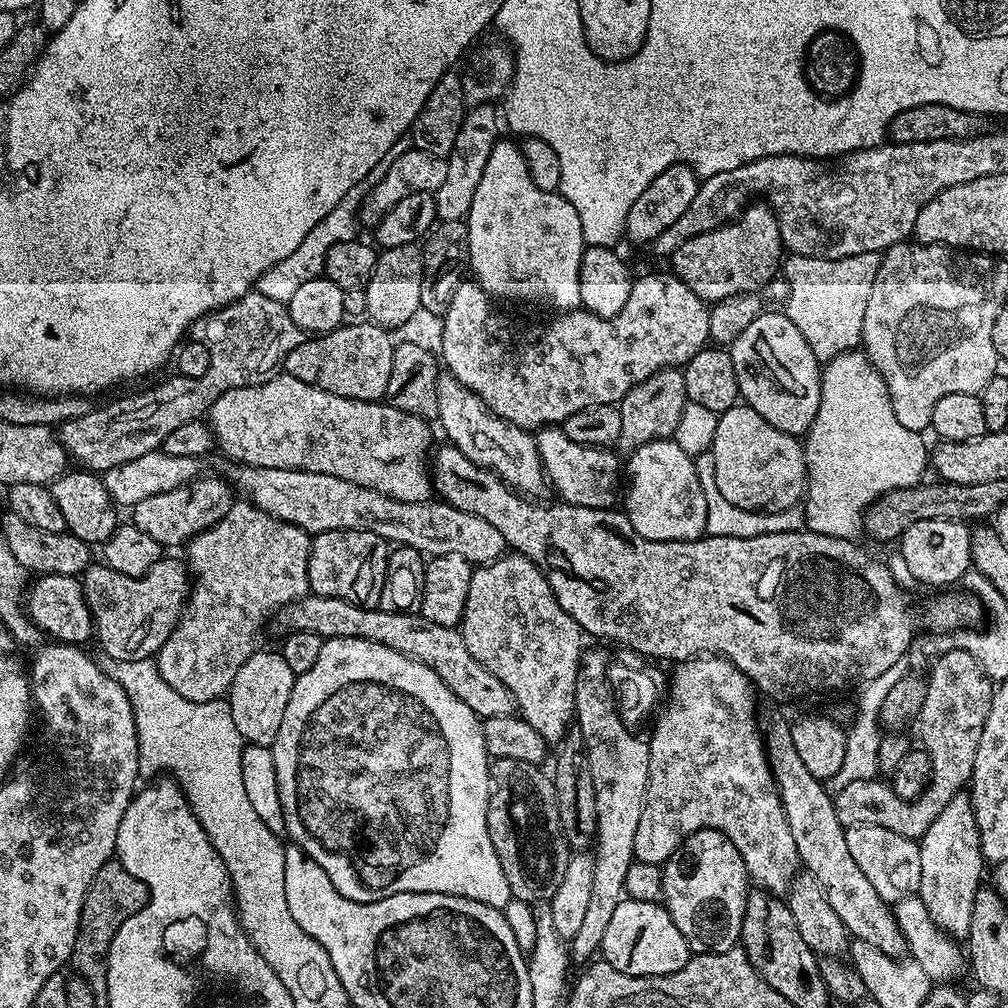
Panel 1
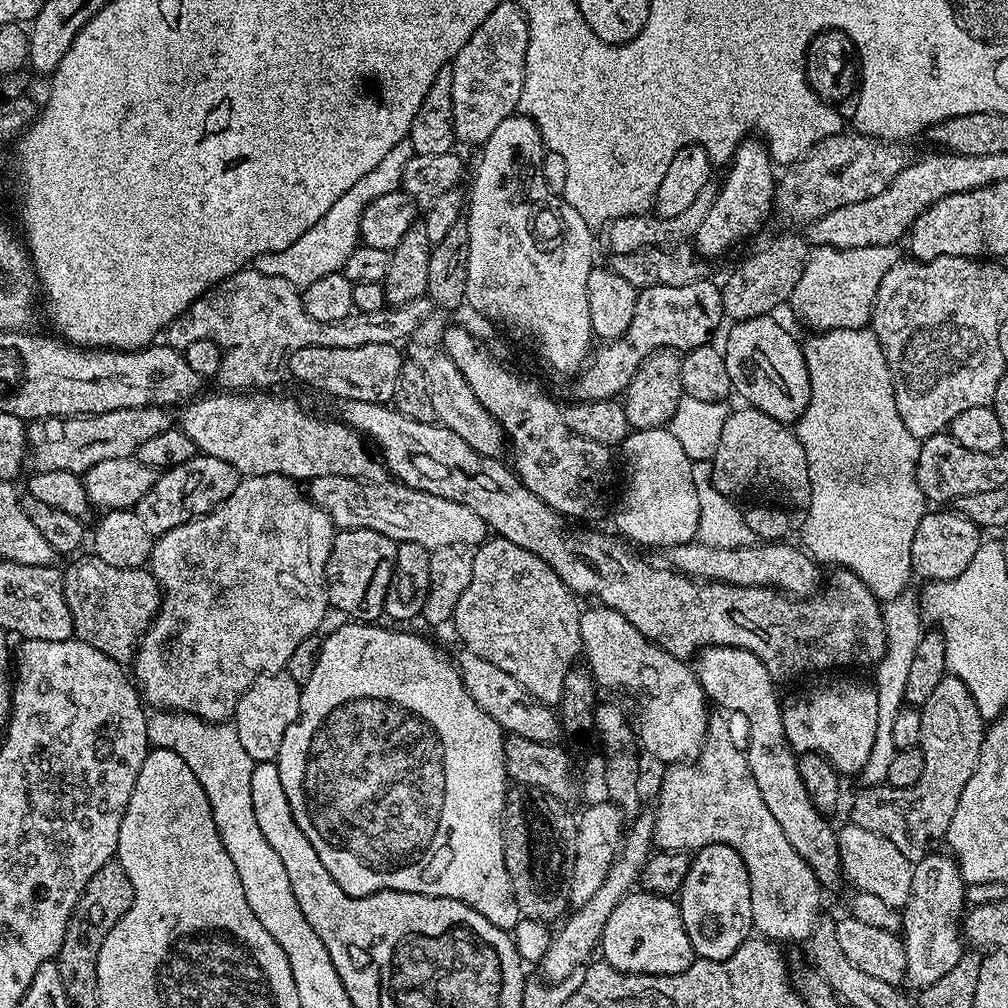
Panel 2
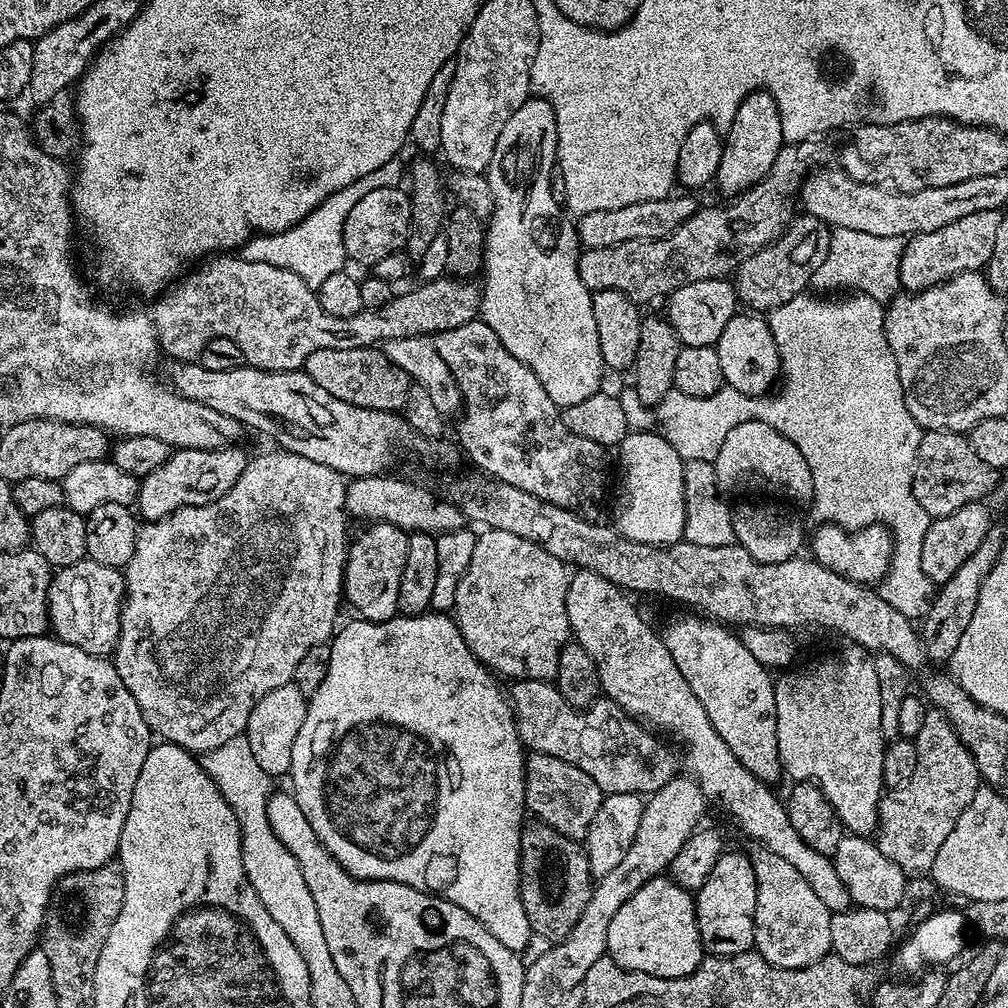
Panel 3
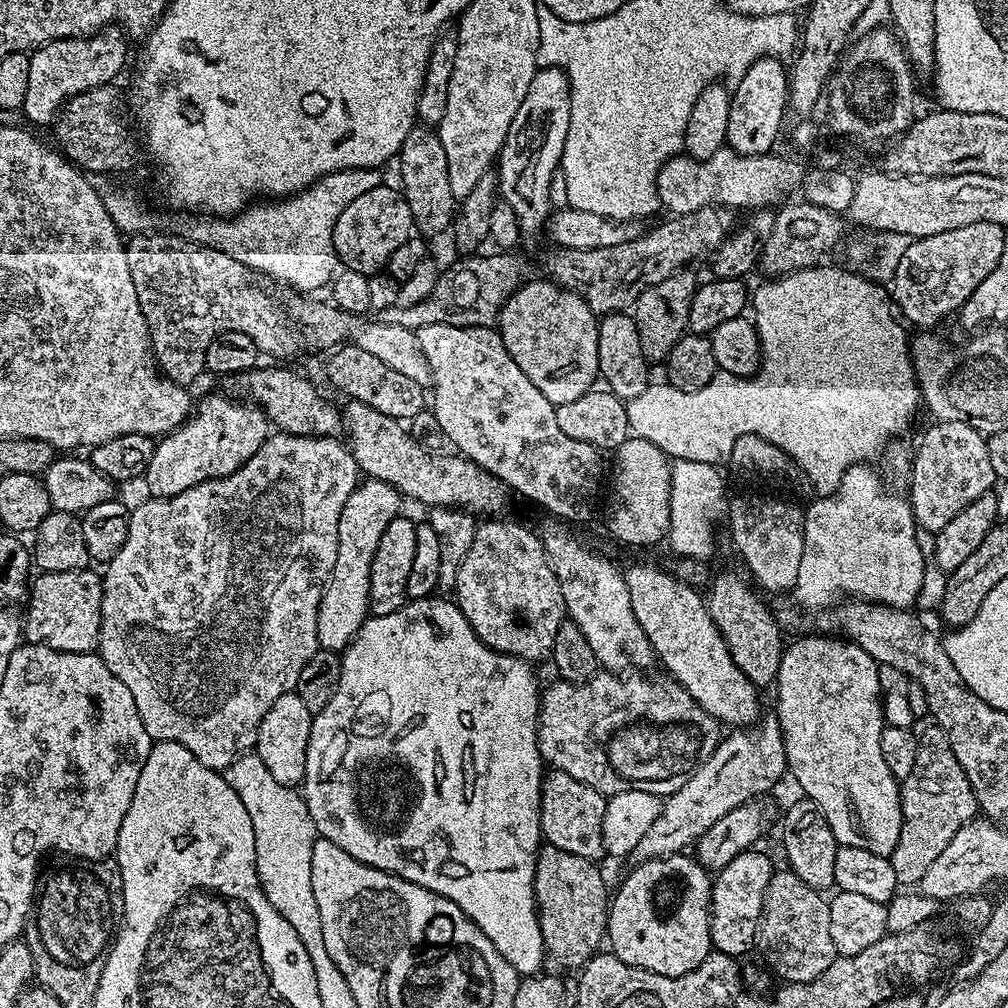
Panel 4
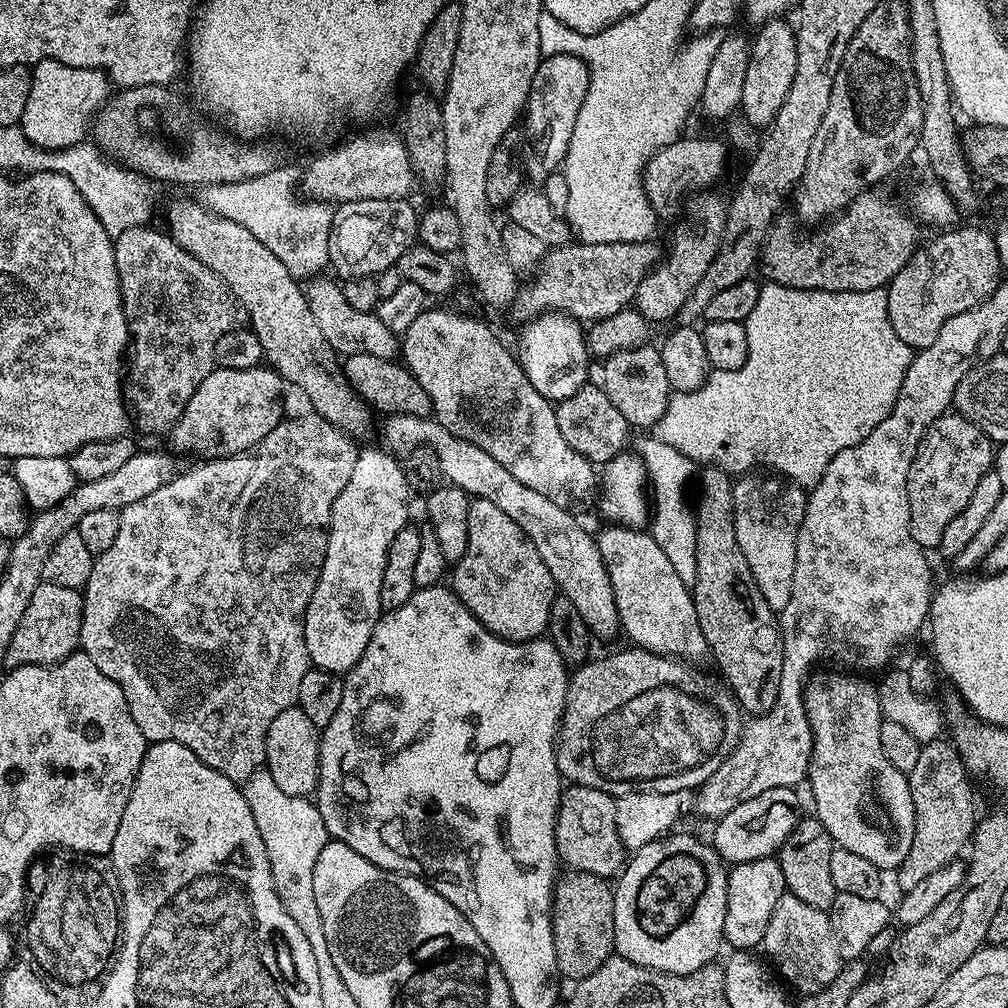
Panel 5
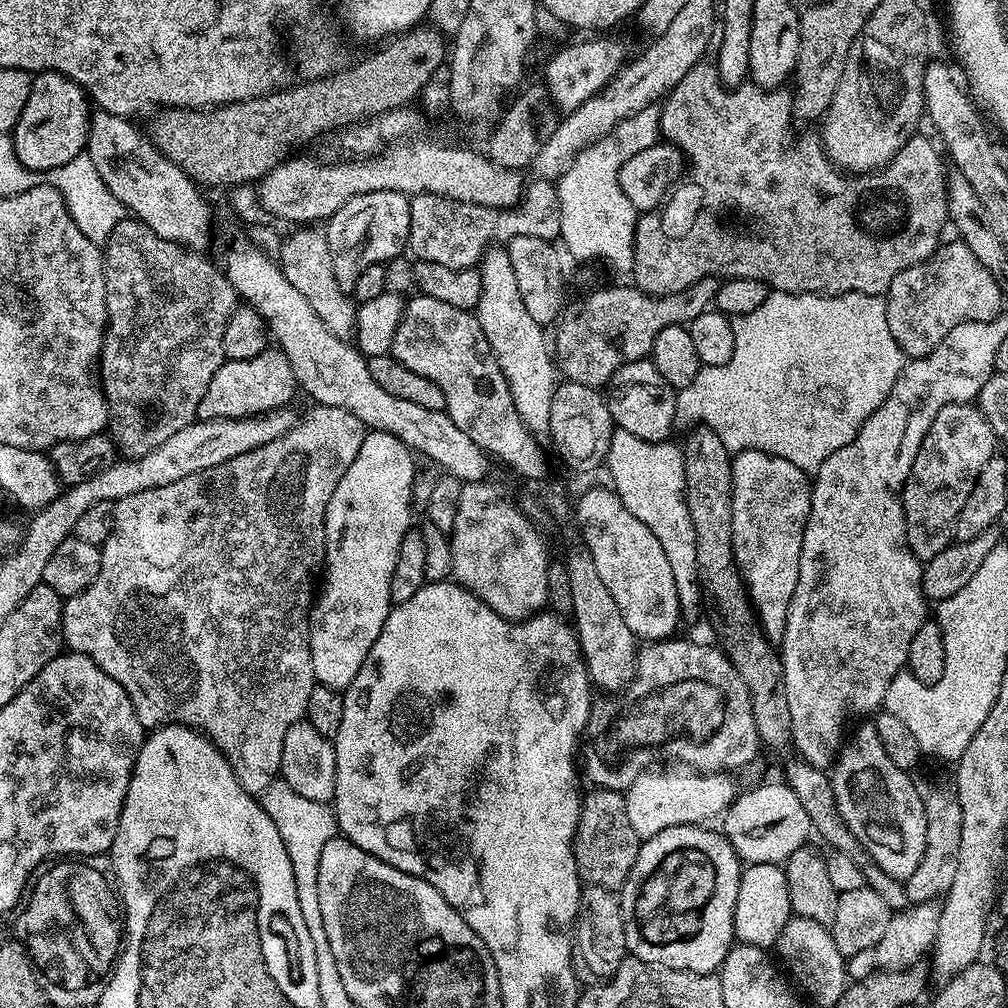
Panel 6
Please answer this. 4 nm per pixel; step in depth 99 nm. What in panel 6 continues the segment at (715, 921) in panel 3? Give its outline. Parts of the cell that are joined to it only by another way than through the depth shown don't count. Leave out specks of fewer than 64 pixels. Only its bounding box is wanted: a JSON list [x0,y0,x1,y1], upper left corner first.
[732,864,793,950]

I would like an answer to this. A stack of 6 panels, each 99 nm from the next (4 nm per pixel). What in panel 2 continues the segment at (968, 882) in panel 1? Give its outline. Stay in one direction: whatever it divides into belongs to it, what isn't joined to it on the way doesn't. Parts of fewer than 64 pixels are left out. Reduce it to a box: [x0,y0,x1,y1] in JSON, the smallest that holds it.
[902,854,966,990]

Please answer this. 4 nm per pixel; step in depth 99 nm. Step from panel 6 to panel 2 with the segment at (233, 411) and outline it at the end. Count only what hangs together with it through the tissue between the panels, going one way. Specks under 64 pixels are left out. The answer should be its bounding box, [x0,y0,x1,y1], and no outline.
[134,454,240,538]

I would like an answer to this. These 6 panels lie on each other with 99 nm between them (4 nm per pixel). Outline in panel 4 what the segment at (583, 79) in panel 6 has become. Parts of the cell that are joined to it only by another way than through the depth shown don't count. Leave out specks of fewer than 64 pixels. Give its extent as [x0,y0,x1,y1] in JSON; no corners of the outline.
[498,68,570,233]

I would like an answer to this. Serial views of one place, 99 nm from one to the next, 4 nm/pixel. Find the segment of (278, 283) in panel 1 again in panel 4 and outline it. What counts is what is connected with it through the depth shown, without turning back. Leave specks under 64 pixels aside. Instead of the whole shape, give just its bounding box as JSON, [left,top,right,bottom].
[174,168,381,294]

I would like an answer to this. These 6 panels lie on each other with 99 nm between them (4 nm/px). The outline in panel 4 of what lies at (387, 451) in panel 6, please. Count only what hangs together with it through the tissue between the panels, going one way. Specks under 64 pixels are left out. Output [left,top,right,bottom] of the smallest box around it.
[318,479,402,653]

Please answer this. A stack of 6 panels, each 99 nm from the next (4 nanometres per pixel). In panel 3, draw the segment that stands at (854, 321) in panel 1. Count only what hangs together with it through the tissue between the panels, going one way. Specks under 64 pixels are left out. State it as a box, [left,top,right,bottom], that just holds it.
[813,228,907,303]

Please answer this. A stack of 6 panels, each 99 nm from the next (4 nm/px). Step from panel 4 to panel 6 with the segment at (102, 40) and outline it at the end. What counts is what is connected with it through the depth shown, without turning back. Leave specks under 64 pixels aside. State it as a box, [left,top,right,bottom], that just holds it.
[12,71,91,173]

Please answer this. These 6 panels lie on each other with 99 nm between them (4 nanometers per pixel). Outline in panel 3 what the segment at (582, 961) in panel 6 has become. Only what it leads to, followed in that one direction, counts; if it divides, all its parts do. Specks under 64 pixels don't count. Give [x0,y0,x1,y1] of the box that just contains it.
[520,823,594,942]

